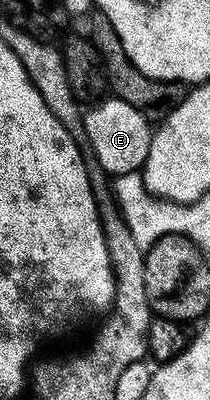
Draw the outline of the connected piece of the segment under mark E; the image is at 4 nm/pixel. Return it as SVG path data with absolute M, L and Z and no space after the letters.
M115 95L105 96L93 105L96 106L89 113L87 110L83 119L84 137L96 156L95 164L113 178L143 170L154 132L153 126L148 126L149 118L146 114L138 111L138 107L130 107L130 103Z

